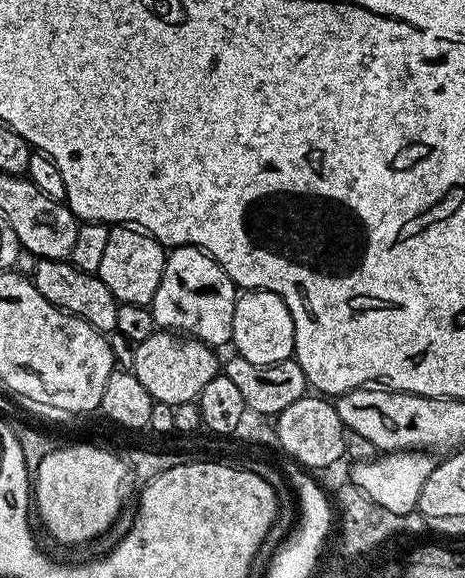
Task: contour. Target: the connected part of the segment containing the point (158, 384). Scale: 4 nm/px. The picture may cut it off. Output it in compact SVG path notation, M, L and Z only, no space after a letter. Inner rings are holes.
M156 331L152 335L148 335L148 339L137 342L133 349L132 371L136 375L136 379L140 379L140 383L144 383L144 391L148 391L151 399L163 401L166 405L176 406L197 399L200 391L204 391L206 384L220 373L220 361L218 365L218 357L214 354L217 352L211 346L177 331Z

